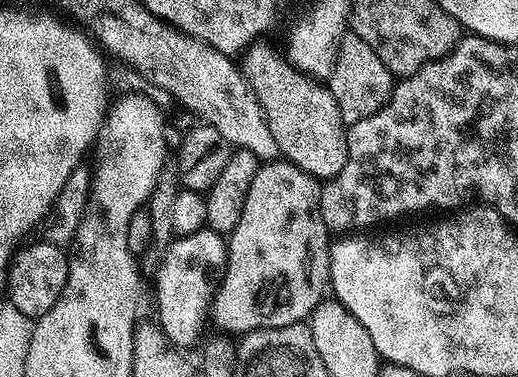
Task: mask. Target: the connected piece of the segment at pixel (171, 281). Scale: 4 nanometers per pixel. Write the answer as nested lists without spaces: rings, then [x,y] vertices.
[[[202,230],[198,233],[181,235],[173,238],[168,250],[163,253],[156,271],[156,311],[160,327],[168,342],[177,349],[192,347],[205,334],[204,322],[207,324],[212,310],[212,298],[216,296],[216,288],[224,279],[224,270],[228,264],[228,244],[225,236],[217,231]]]

